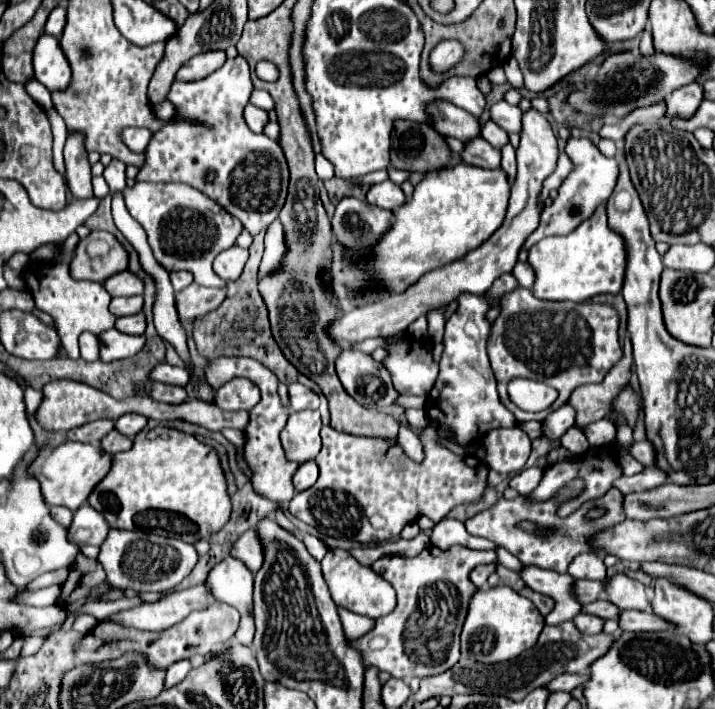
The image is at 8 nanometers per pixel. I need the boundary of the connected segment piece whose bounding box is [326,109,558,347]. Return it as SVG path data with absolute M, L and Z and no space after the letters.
M530 109L528 113L524 113L524 133L520 135L520 147L516 151L516 161L518 161L518 177L512 185L512 193L510 193L510 201L508 201L508 215L506 215L500 231L496 231L484 245L470 251L466 257L450 263L448 267L440 267L440 269L424 275L418 283L408 287L404 293L386 295L386 297L378 299L376 303L364 303L360 307L350 309L348 313L342 313L334 321L330 321L326 327L330 339L336 345L344 347L344 345L362 343L368 337L396 335L396 333L408 329L408 325L414 319L418 319L420 315L426 315L428 309L452 303L464 291L474 293L474 295L484 295L502 273L510 273L518 261L518 253L520 253L526 237L540 223L542 183L548 175L554 173L556 161L558 161L558 139L554 135L550 123L546 121L546 117L540 115L536 109Z

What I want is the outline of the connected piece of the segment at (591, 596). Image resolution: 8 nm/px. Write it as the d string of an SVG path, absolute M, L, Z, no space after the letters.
M576 581L576 595L584 599L584 603L592 603L600 597L604 597L604 581Z

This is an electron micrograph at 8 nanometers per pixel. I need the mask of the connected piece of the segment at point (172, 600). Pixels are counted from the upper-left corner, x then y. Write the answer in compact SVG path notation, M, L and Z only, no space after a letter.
M202 583L186 591L176 591L156 603L142 603L134 609L120 611L110 619L118 623L128 623L132 627L140 627L144 631L162 631L172 627L174 623L180 623L192 611L206 609L210 601L212 597L208 585Z

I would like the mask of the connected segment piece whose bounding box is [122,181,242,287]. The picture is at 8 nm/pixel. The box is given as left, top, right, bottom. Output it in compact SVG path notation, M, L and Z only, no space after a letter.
M134 183L126 187L124 201L130 215L144 227L156 261L168 271L186 269L204 287L222 287L224 281L212 271L214 257L232 247L242 223L228 215L216 201L184 183Z

